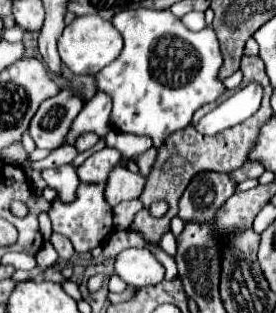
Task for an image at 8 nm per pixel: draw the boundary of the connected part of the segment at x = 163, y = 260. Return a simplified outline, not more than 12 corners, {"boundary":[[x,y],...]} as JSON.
{"boundary":[[155,245],[147,249],[165,267],[165,279],[177,279],[177,265],[163,249]]}

